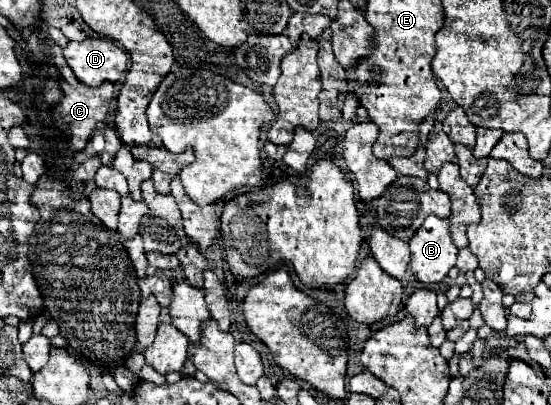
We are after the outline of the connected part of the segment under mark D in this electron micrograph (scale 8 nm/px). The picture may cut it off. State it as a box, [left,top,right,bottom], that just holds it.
[63,38,127,86]

